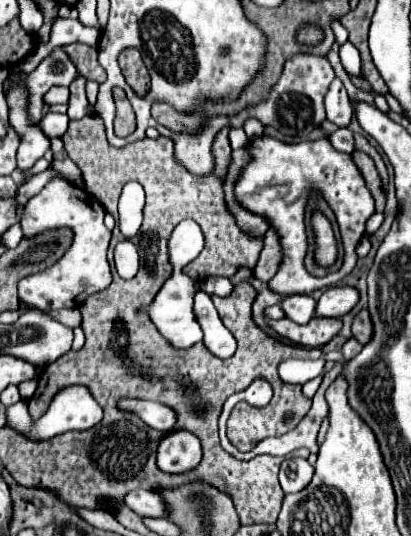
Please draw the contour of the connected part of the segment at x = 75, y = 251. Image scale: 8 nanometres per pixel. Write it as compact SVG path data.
M54 179L50 181L38 195L34 195L26 207L22 217L22 233L24 237L36 237L50 229L68 227L74 233L70 249L42 273L28 275L18 283L18 295L24 303L40 307L42 311L54 311L62 307L80 307L90 293L102 291L112 283L112 274L107 260L110 231L104 225L104 207L100 201L86 193L84 189L70 185L66 181Z

